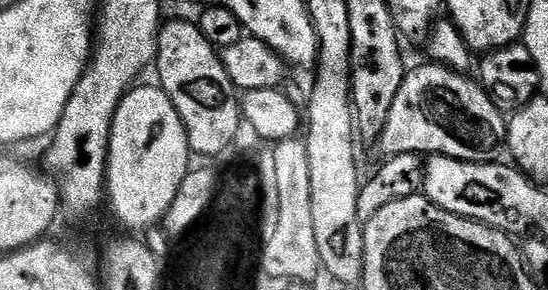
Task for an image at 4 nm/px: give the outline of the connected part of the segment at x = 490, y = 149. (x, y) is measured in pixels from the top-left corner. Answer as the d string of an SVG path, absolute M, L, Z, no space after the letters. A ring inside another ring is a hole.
M425 63L409 69L401 82L378 141L381 155L389 158L396 154L416 153L478 163L495 161L506 141L508 122L505 115L473 77L446 65Z

